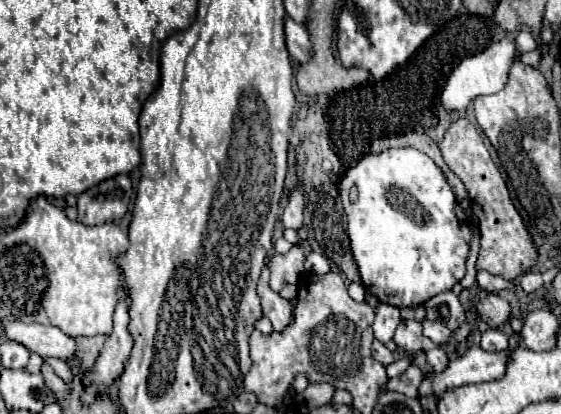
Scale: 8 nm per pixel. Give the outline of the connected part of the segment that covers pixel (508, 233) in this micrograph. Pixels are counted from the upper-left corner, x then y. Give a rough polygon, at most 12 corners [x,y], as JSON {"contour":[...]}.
{"contour":[[468,119],[438,147],[480,223],[476,269],[508,281],[538,253]]}

